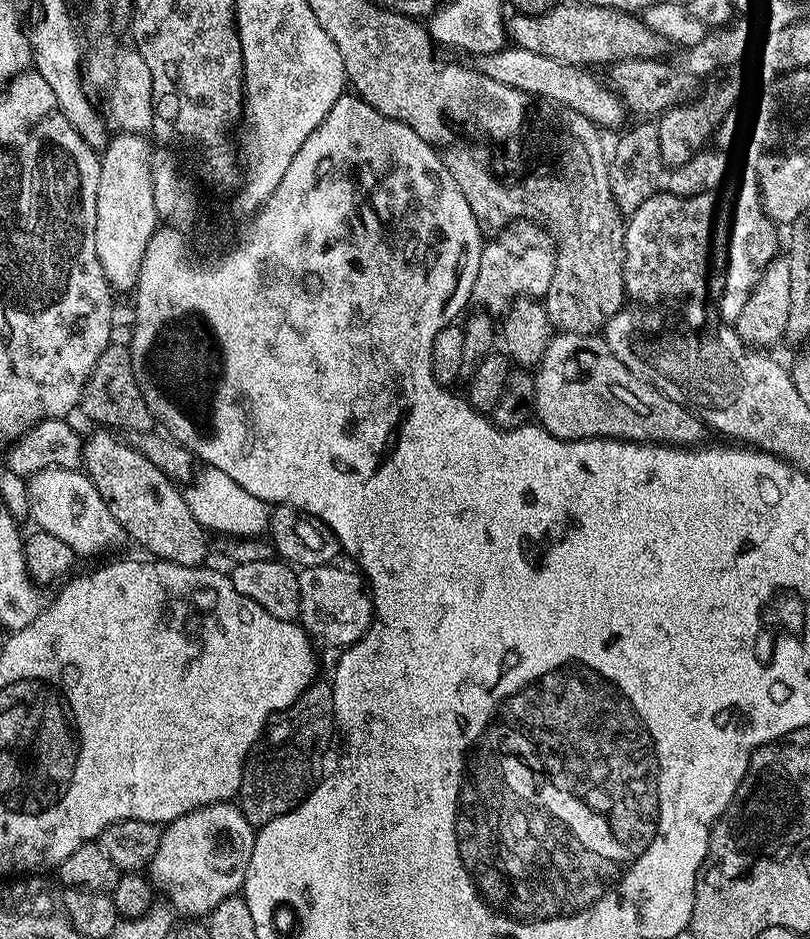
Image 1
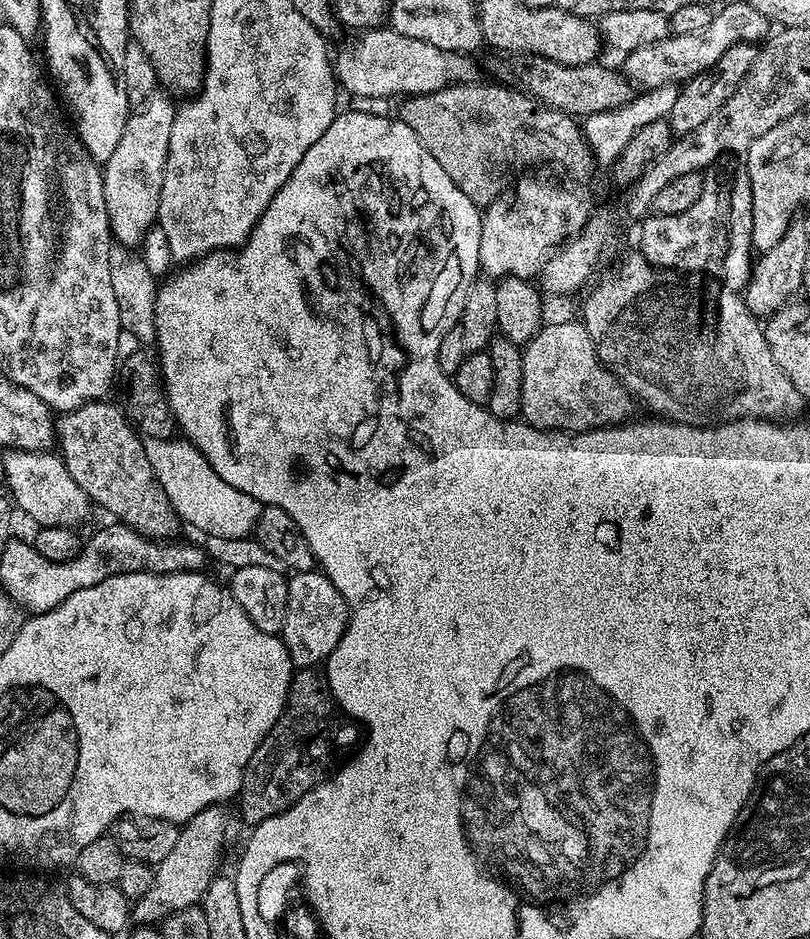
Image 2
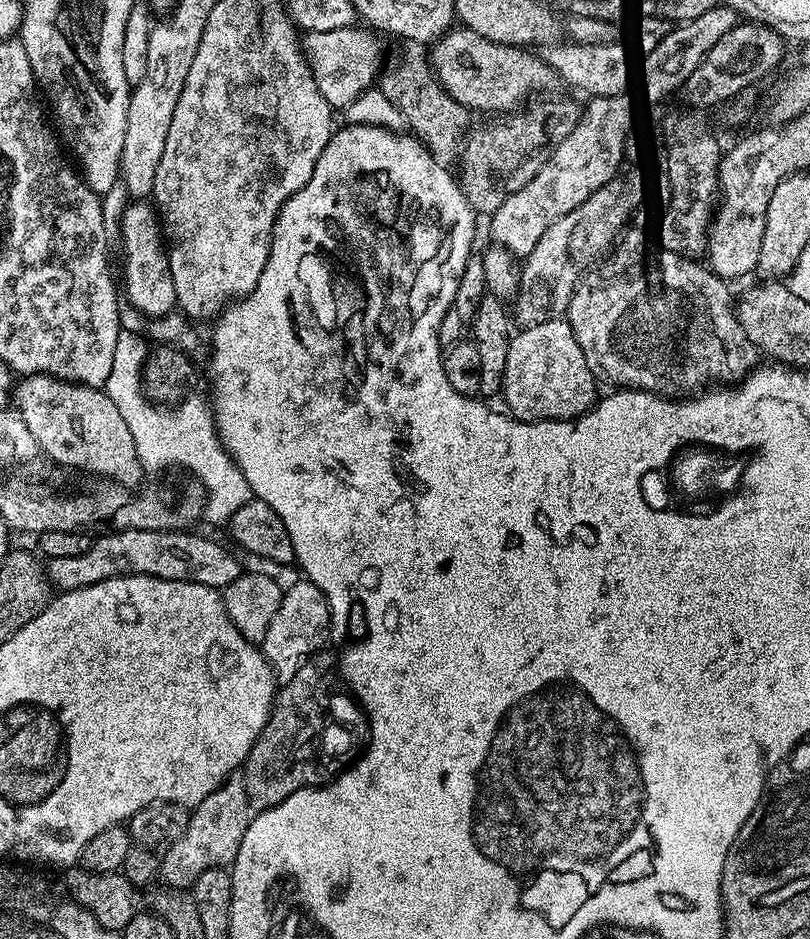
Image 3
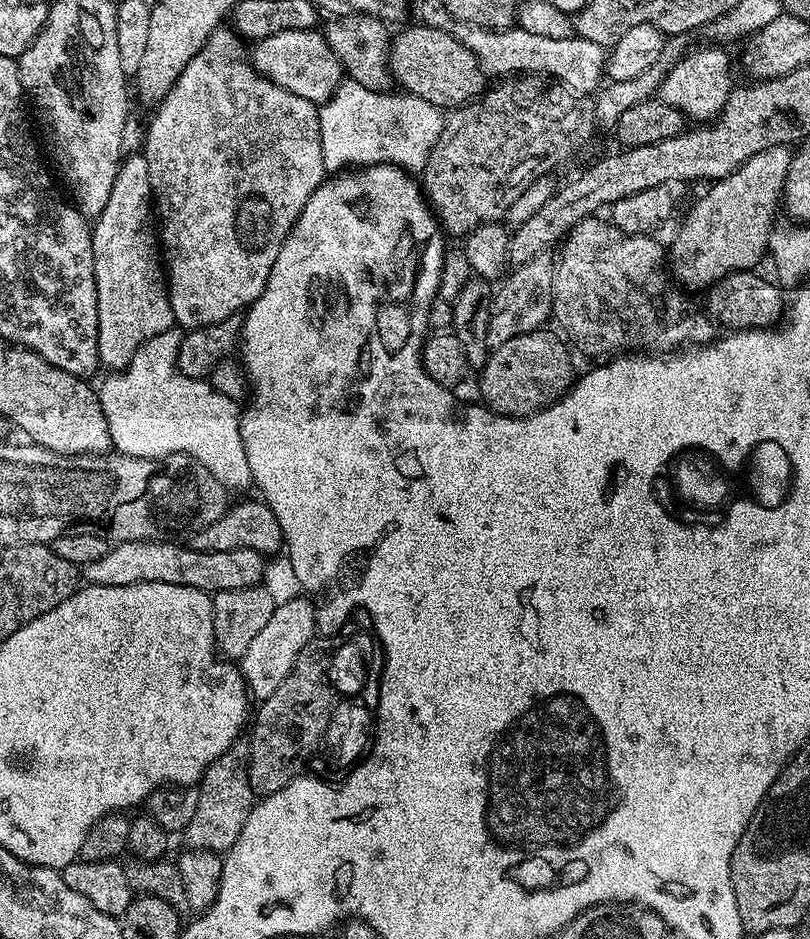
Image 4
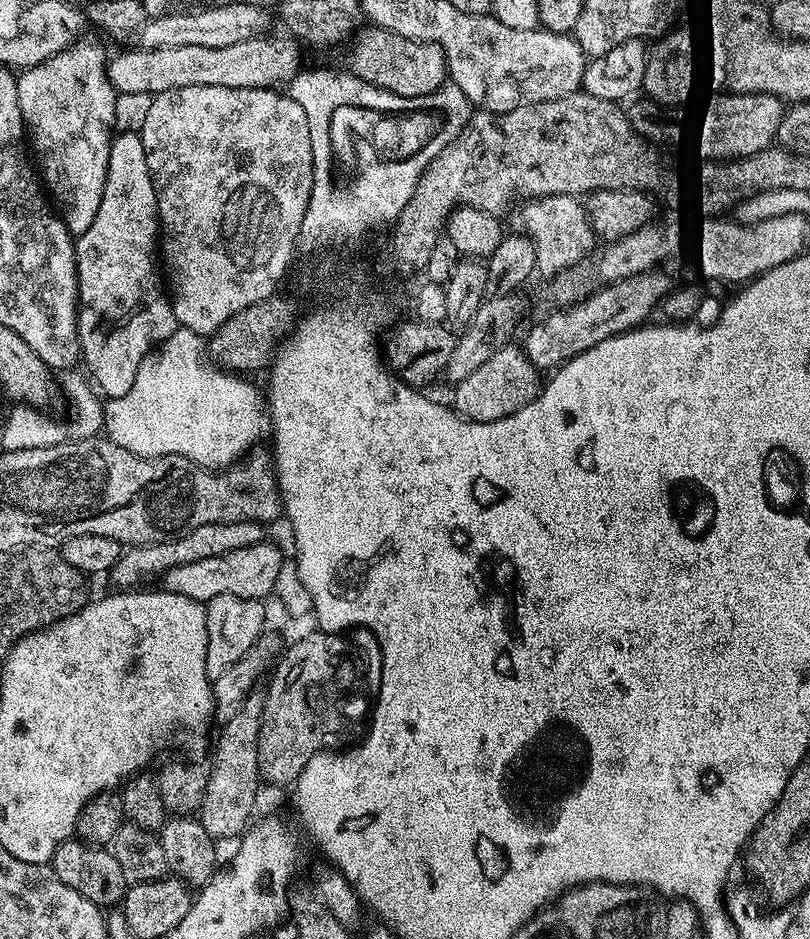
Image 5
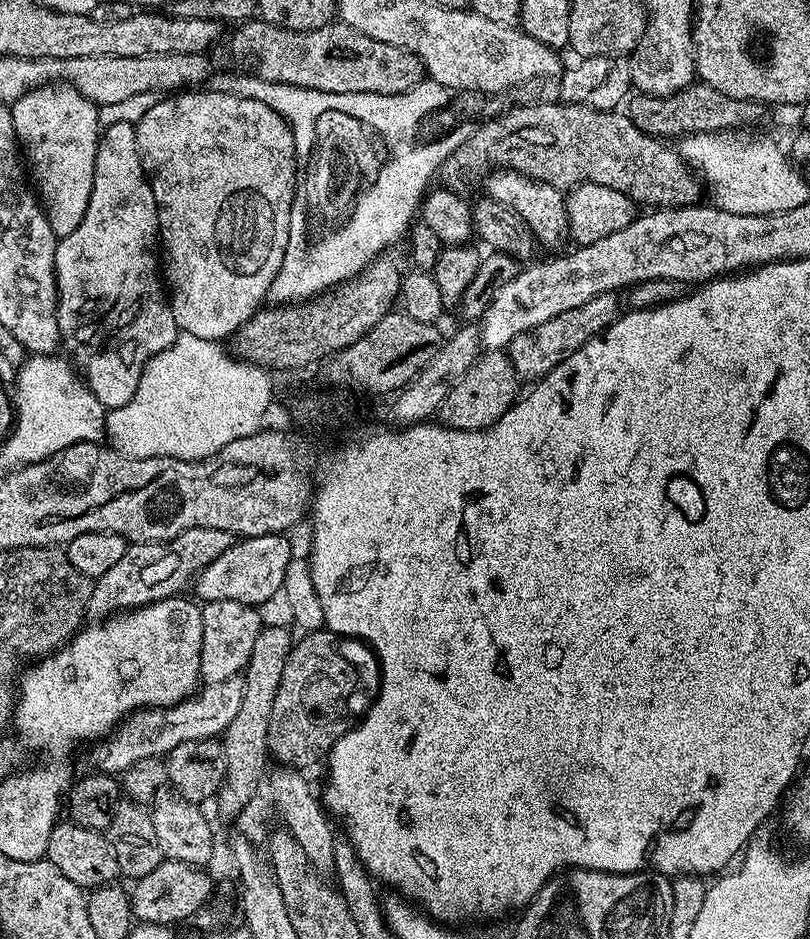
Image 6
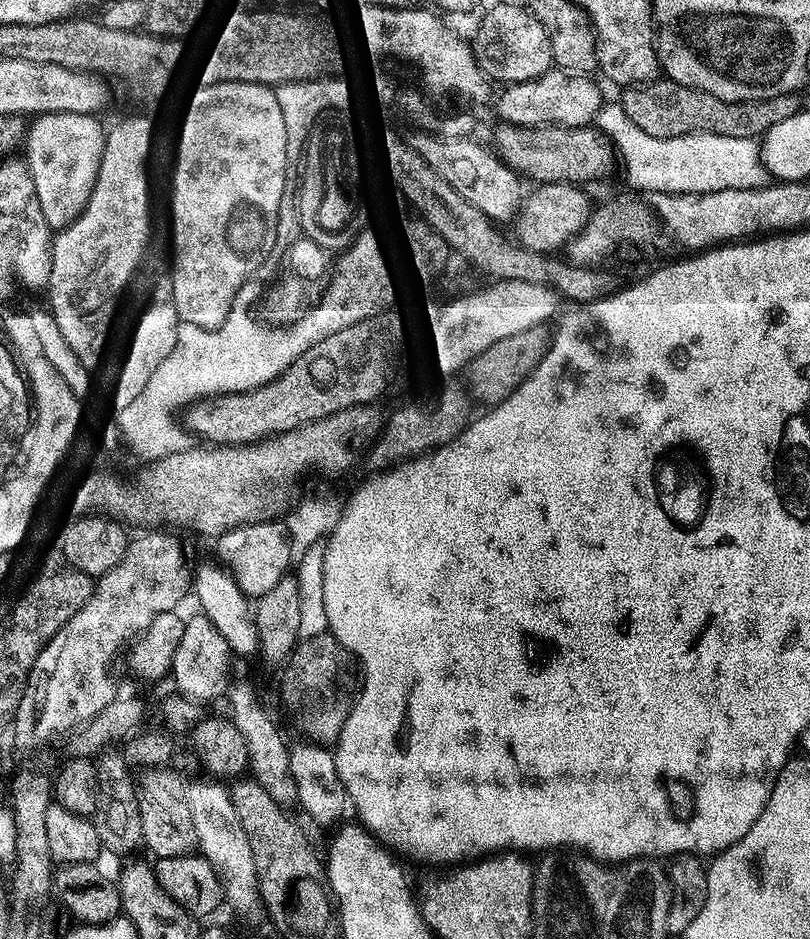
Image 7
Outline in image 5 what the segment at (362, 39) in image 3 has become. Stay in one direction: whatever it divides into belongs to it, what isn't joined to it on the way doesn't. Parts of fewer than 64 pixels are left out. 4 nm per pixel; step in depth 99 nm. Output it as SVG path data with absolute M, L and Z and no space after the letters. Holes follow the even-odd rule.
M251 36L246 42L237 42L235 46L178 46L177 48L133 47L133 52L120 52L113 60L107 61L108 77L117 93L128 96L144 96L185 88L186 86L226 86L227 88L271 88L288 86L292 79L302 71L300 64L301 45L292 36Z

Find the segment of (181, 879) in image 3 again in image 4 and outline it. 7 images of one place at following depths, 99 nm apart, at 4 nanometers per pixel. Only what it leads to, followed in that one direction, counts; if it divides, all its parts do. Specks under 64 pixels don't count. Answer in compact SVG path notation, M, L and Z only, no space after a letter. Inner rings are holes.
M229 748L205 769L204 777L198 785L198 809L182 834L189 849L205 848L212 852L226 852L232 848L246 824L246 818L256 803L256 793L250 786L247 755L239 748Z

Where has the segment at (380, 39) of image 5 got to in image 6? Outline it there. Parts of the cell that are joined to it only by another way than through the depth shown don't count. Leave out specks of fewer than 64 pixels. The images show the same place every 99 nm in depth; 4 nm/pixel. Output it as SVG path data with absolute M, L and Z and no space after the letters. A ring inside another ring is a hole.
M253 18L243 21L237 28L240 29L232 36L233 58L241 64L241 69L254 70L257 76L269 79L270 82L294 84L327 93L365 91L369 94L400 95L410 91L426 76L423 64L410 49L368 37L343 22L331 22L320 29L295 32L288 28L279 28L261 18Z

